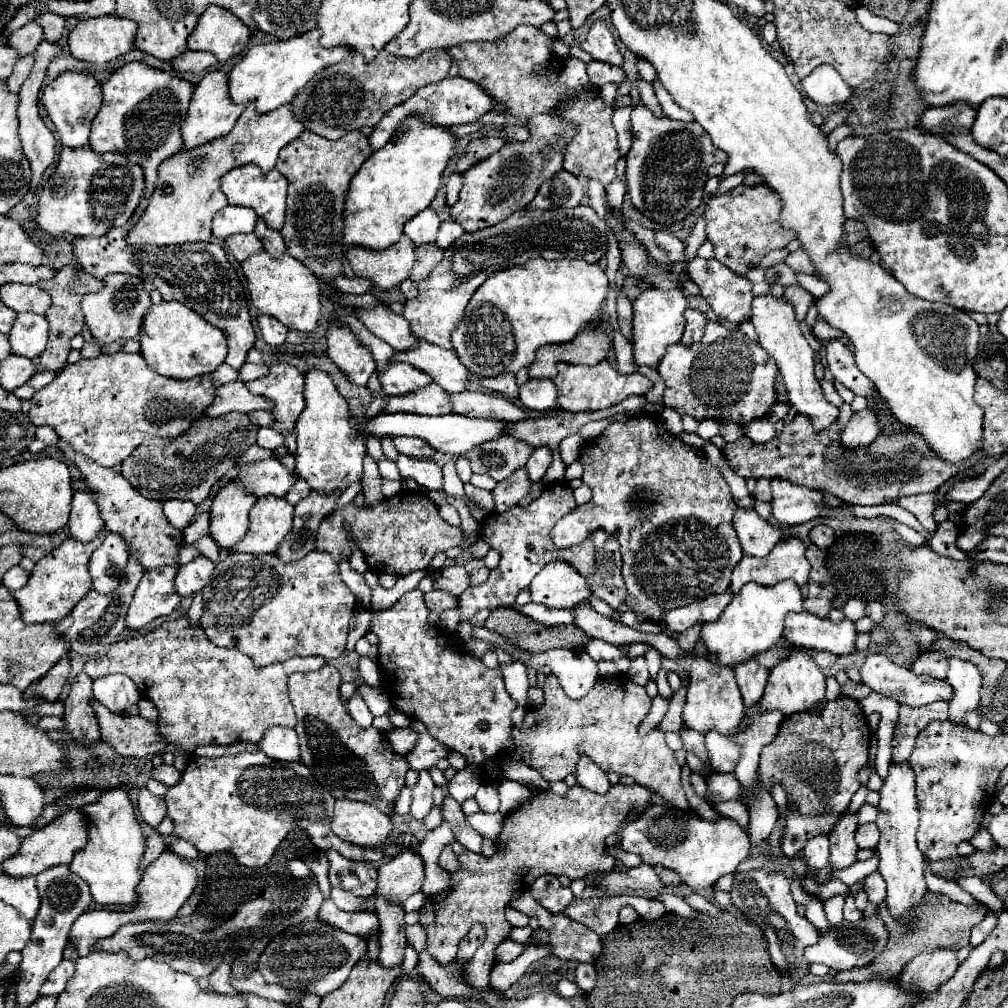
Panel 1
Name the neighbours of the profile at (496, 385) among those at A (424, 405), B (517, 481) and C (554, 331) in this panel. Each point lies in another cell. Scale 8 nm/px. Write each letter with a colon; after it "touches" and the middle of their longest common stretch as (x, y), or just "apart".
A: apart
B: apart
C: touches (498, 374)

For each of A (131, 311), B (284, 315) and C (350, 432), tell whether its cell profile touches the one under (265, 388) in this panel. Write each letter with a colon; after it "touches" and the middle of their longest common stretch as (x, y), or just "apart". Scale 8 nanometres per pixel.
A: apart
B: apart
C: touches (304, 402)

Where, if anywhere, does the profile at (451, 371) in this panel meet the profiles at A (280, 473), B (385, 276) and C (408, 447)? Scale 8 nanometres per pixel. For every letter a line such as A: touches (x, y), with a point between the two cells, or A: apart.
A: apart
B: apart
C: apart

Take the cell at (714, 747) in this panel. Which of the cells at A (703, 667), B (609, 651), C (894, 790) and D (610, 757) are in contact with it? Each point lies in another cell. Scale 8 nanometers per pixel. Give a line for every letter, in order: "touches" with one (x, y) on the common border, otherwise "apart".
A: touches (717, 732)
B: apart
C: apart
D: apart

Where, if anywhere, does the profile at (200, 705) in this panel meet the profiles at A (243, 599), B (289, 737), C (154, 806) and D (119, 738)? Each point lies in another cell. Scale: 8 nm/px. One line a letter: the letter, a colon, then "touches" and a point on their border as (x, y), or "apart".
A: touches (251, 658)
B: touches (274, 726)
C: apart
D: touches (161, 733)

